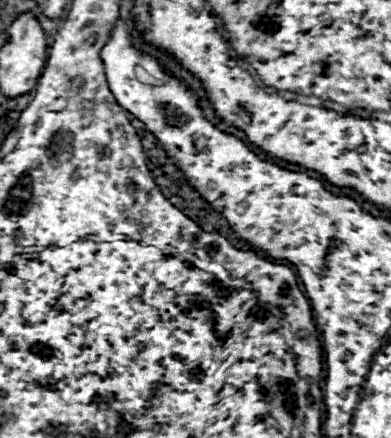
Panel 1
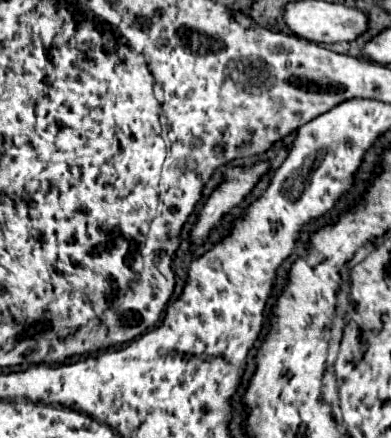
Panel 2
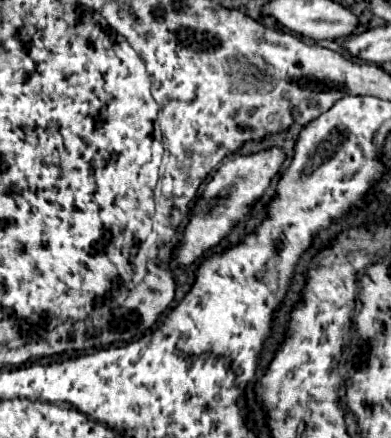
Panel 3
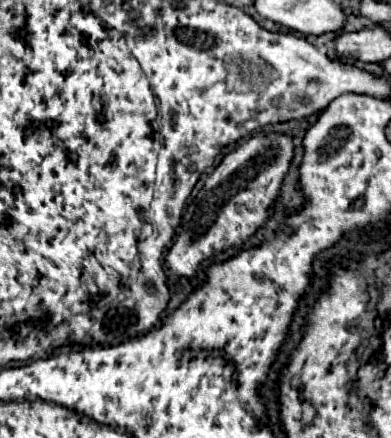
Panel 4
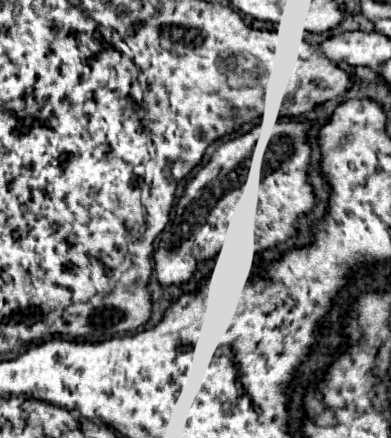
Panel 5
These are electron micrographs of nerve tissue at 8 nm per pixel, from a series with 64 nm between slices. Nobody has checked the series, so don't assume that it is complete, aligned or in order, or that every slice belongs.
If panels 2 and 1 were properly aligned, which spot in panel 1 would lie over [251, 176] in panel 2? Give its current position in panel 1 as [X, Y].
[160, 159]

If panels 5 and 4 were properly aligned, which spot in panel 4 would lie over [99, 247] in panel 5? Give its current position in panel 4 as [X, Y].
[109, 250]

